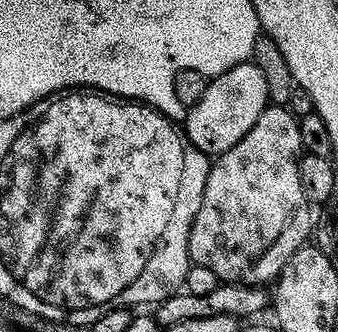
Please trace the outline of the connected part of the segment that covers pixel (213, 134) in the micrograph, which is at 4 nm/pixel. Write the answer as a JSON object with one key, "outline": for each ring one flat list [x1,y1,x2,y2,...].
{"outline":[[252,62,237,64,207,83,204,94,200,94,200,102,185,113,184,131,196,150,203,152,207,158,213,158,236,146,236,142,240,142,240,138,244,138,244,134,256,126,256,118,260,118,269,104,264,74,260,74]]}

